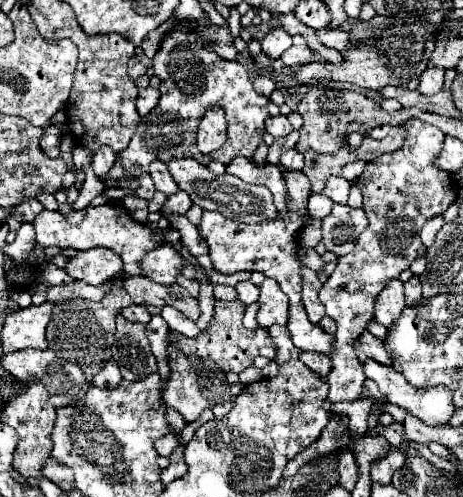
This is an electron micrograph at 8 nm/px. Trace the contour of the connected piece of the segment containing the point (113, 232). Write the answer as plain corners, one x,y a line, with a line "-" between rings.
121,204
117,206
87,206
85,210
85,218
77,224
77,226
69,226
65,216
59,214
57,210
43,210
43,214
39,214
39,218
35,218
35,230
37,230
37,242
45,248
45,246
57,246
57,248
73,248
73,250
89,250
89,248
109,248
115,254
119,254
119,258
123,260
123,270
127,274
141,274
139,270
139,262
141,258
155,250
159,246
157,236
147,228
147,224
135,222
129,216
129,210

